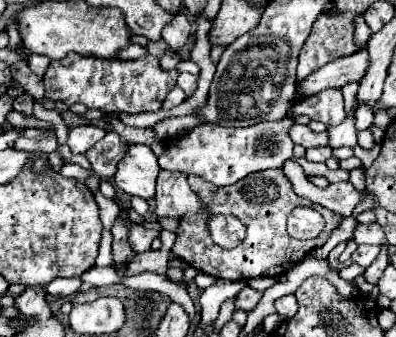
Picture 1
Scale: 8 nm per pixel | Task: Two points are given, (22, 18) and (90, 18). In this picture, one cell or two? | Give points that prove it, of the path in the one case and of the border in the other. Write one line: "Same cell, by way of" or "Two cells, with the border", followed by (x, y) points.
Same cell, by way of (75, 18)

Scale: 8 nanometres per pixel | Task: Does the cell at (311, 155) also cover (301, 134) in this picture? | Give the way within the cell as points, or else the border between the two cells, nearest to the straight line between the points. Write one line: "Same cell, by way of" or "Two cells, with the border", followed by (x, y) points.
Two cells, with the border (306, 148), (323, 147), (328, 145)

